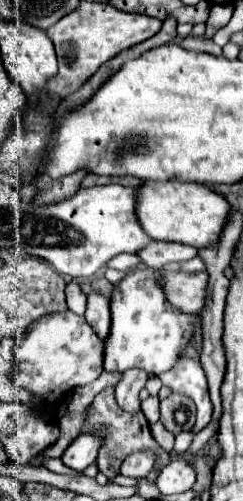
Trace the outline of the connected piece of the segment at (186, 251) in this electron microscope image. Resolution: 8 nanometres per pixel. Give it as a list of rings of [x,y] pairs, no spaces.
[[[153,241],[145,251],[137,253],[145,265],[161,267],[171,261],[189,261],[197,255],[195,247],[189,245],[179,245],[179,243],[163,243],[163,241]]]

